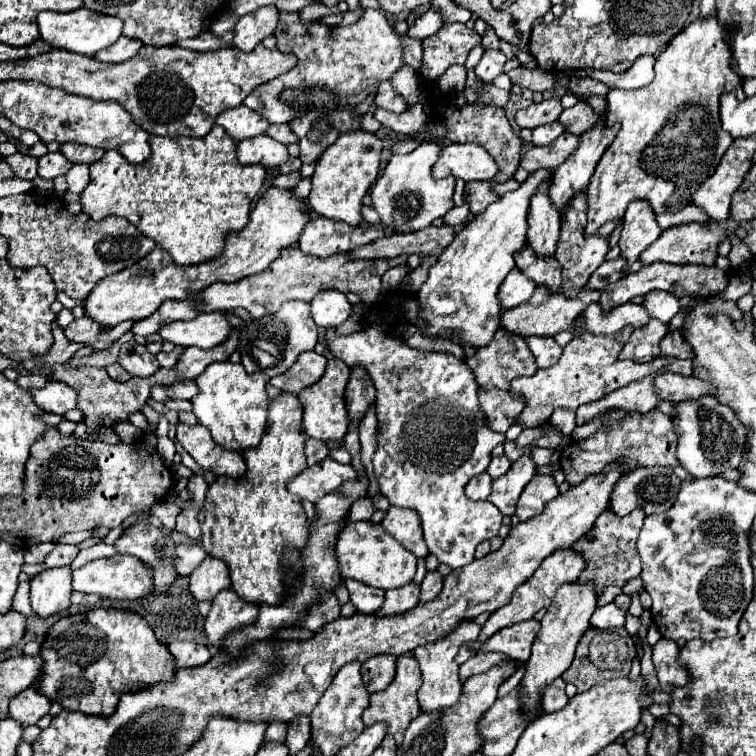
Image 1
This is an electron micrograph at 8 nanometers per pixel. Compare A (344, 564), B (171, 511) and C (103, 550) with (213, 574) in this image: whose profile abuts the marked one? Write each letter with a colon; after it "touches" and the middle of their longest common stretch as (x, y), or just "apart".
A: apart
B: apart
C: apart

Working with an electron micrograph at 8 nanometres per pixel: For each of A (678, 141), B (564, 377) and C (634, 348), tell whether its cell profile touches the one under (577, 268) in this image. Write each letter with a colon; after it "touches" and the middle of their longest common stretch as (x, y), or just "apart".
A: touches (586, 217)
B: apart
C: apart

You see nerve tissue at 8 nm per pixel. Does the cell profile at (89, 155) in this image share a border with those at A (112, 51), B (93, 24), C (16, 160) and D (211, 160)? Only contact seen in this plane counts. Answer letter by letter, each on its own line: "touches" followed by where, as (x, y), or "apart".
A: apart
B: apart
C: apart
D: touches (98, 159)

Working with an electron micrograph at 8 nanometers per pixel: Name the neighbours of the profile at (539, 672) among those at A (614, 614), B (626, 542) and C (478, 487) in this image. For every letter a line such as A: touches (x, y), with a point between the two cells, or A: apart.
A: touches (590, 617)
B: touches (588, 583)
C: apart

